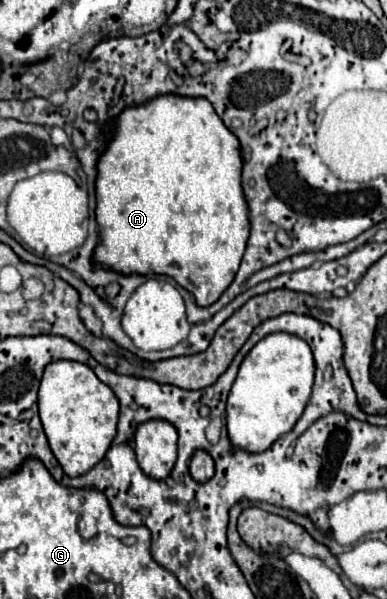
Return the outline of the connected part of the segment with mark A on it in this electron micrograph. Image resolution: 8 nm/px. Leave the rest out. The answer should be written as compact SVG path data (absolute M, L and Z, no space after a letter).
M158 96L146 104L126 108L114 124L114 138L108 142L108 150L102 154L98 162L98 178L96 178L96 220L100 226L100 244L94 252L94 260L106 268L124 272L124 274L166 274L174 278L182 288L194 294L198 306L214 304L222 292L232 284L236 270L240 266L242 254L246 250L246 242L250 236L250 222L248 222L248 206L244 200L242 184L242 156L238 138L224 126L224 122L214 112L212 104L206 98L182 98L182 96Z

